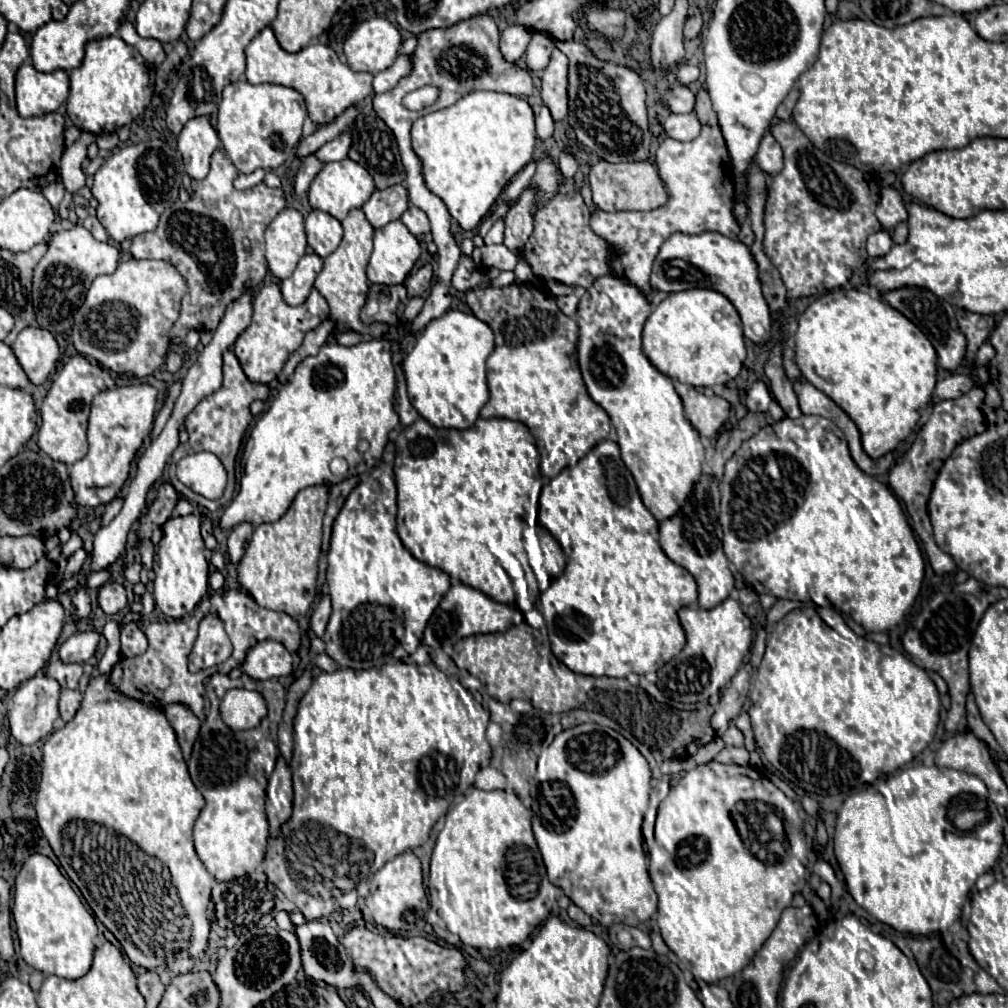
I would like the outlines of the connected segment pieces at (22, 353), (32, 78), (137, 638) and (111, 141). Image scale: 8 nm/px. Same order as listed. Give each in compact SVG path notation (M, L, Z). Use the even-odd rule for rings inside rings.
M26 327L20 331L12 349L34 385L46 383L60 359L60 349L54 335L40 327Z
M24 63L16 75L16 105L22 117L38 117L56 111L68 97L70 79L66 71L42 73Z
M132 621L132 623L124 623L120 625L120 653L122 657L134 657L134 655L142 655L148 647L146 635L140 631L140 627Z
M116 133L110 135L97 136L96 144L100 149L113 150L119 143L119 138Z

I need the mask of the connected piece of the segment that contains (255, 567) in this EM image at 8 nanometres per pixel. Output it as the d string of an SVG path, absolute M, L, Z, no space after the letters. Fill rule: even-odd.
M326 485L306 487L296 495L290 509L278 521L262 523L254 529L252 539L238 563L238 583L260 607L288 613L294 619L310 611L312 603L316 601L316 571L318 571L318 557L320 557L320 543L322 543L322 519L326 511L326 501L328 501Z

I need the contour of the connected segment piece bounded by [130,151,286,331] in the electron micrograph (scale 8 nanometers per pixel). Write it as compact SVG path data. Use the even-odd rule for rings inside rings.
M216 151L212 155L212 167L210 173L206 175L204 181L196 183L192 181L194 197L188 203L174 203L164 211L160 217L160 223L154 231L142 233L132 239L130 253L132 255L144 255L144 259L162 259L172 263L188 281L188 301L196 303L196 307L202 307L204 313L204 329L214 331L216 325L220 323L220 317L224 315L224 307L228 301L238 299L240 291L244 289L246 281L256 287L264 275L266 275L266 261L264 261L264 231L268 223L282 211L286 209L284 193L282 189L270 189L266 183L260 183L256 187L250 187L246 191L234 189L232 181L238 175L236 167L232 161L226 157L224 151ZM244 239L250 239L250 251L244 249Z

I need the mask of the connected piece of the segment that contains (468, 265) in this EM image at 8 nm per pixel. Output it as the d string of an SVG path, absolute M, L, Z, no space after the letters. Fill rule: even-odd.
M462 257L460 265L456 267L454 271L454 277L452 277L452 285L458 289L458 291L468 291L472 289L474 285L482 283L486 279L482 267L478 267L472 259L468 257Z

